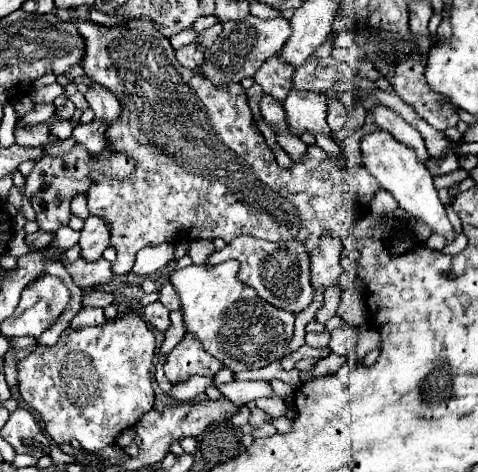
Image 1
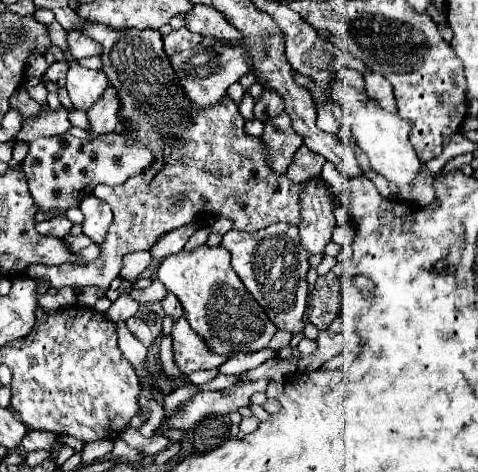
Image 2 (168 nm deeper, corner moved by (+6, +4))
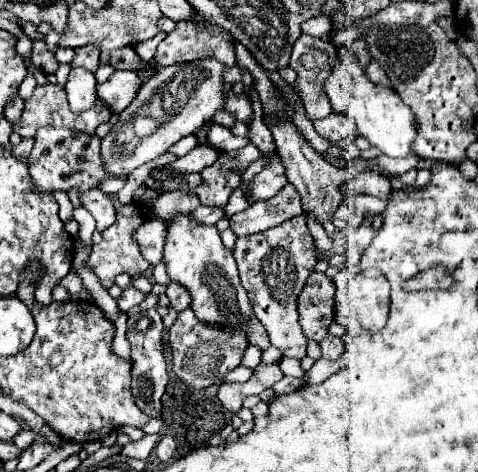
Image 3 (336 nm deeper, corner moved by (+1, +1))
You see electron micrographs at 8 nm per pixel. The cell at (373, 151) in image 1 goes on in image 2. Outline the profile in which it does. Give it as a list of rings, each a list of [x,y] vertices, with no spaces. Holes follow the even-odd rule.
[[[336,82],[330,86],[330,100],[340,104],[342,120],[350,124],[352,134],[354,134],[358,146],[368,154],[372,168],[378,174],[382,174],[386,180],[392,180],[398,186],[400,200],[412,202],[410,182],[420,172],[420,160],[408,140],[408,134],[412,128],[408,124],[408,120],[402,120],[402,116],[398,116],[398,112],[386,112],[384,108],[378,108],[378,104],[374,104],[374,100],[370,100],[370,96],[366,96],[366,92],[356,90],[344,82]]]

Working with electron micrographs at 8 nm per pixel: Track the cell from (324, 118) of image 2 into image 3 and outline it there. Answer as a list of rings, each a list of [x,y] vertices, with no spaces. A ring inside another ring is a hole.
[[[331,113],[325,119],[313,121],[313,127],[327,141],[341,141],[355,131],[355,123],[351,123],[351,117],[339,113]]]

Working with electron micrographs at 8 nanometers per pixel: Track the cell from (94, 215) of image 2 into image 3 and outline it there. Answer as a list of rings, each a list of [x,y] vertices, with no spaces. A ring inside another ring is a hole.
[[[101,189],[95,191],[85,191],[81,197],[83,207],[95,217],[97,221],[97,231],[105,231],[107,227],[111,227],[115,223],[115,207],[113,203],[107,199],[107,195]]]

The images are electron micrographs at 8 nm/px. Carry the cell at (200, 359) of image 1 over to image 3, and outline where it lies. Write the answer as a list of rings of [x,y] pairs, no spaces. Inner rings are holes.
[[[185,309],[179,313],[169,333],[171,333],[169,341],[171,341],[171,353],[173,353],[173,371],[185,385],[195,389],[211,387],[215,383],[219,385],[225,373],[229,373],[241,363],[241,357],[249,345],[243,331],[233,333],[231,329],[205,325],[195,317],[191,309]],[[195,381],[201,381],[201,383],[195,383]]]

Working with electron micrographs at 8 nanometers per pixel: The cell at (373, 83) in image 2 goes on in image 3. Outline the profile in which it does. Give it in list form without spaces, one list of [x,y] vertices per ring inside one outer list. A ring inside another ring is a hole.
[[[369,63],[367,69],[365,69],[365,75],[367,75],[369,81],[373,81],[377,85],[383,85],[383,87],[389,85],[389,79],[387,79],[385,71],[379,67],[379,63]]]

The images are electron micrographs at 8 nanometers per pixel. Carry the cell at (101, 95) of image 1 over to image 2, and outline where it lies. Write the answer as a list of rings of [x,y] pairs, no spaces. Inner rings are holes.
[[[63,50],[63,53],[70,64],[66,76],[66,90],[72,106],[78,110],[88,110],[102,96],[106,88],[106,74],[102,70],[82,68],[68,50]]]

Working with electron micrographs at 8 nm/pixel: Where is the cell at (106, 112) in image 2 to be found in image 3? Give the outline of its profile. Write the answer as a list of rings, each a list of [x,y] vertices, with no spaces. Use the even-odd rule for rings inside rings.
[[[115,71],[105,83],[99,85],[99,101],[111,113],[119,115],[137,95],[141,83],[133,71]]]

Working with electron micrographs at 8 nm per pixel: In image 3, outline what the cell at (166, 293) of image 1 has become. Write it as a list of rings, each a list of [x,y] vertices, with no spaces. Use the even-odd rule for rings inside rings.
[[[127,287],[127,289],[123,291],[123,295],[117,299],[117,305],[119,305],[119,309],[125,313],[125,311],[129,311],[131,307],[139,305],[145,297],[147,297],[145,293],[141,293],[141,291],[133,289],[133,287]]]

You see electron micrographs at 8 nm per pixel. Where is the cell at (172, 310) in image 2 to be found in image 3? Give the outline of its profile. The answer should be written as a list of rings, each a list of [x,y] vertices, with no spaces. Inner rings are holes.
[[[169,283],[169,285],[167,285],[167,297],[169,297],[171,307],[173,307],[175,311],[183,311],[183,309],[187,309],[189,303],[191,303],[191,297],[189,297],[187,289],[185,289],[185,287],[179,287],[177,283]]]

